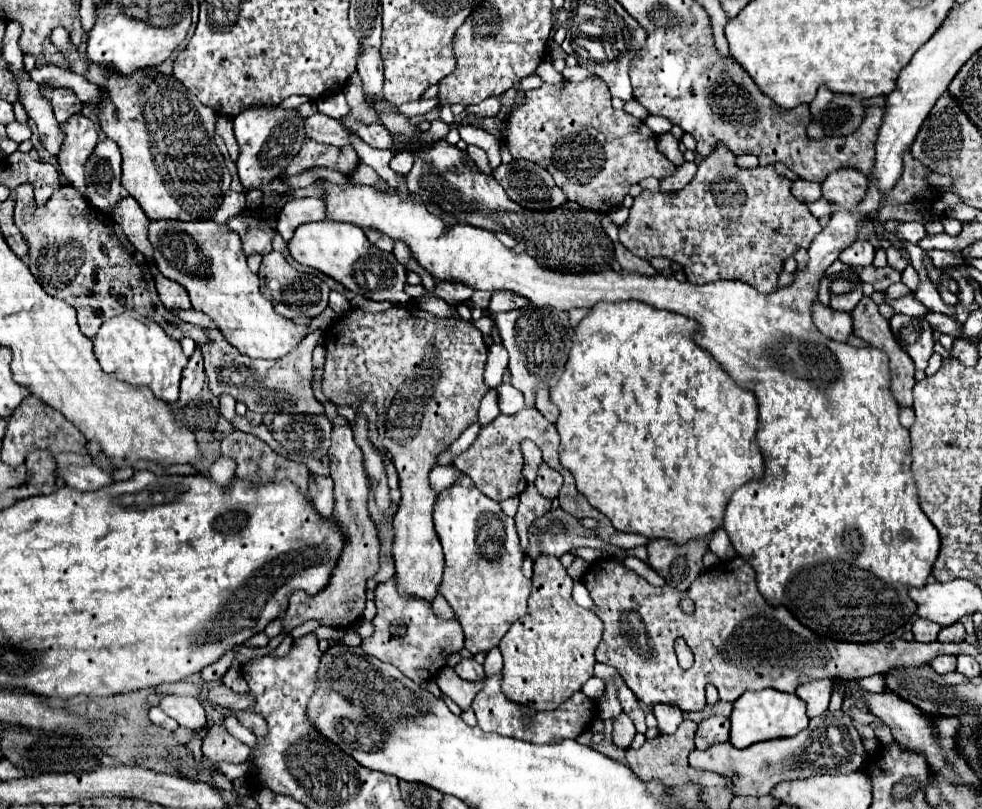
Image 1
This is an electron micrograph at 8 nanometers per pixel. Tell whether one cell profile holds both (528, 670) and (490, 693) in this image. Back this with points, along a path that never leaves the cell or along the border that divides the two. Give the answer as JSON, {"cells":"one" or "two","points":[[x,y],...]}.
{"cells":"two","points":[[501,673],[503,675],[501,688],[504,695],[507,695],[510,701],[514,701],[514,703],[521,703],[538,711]]}

